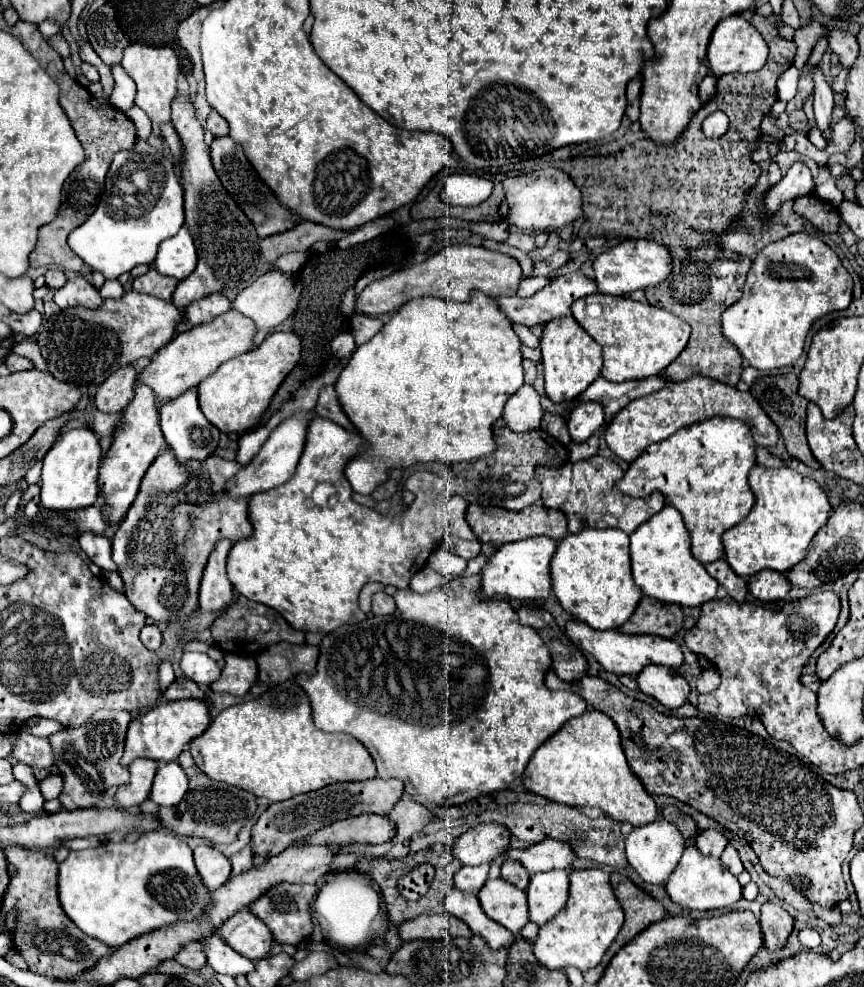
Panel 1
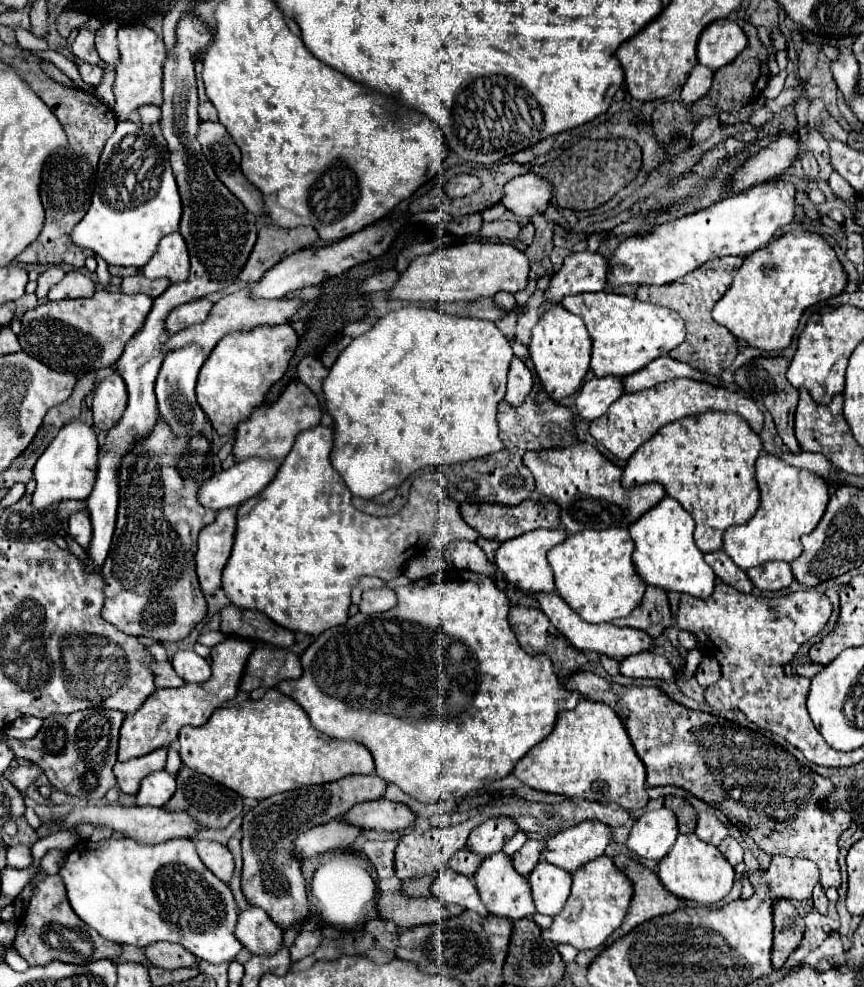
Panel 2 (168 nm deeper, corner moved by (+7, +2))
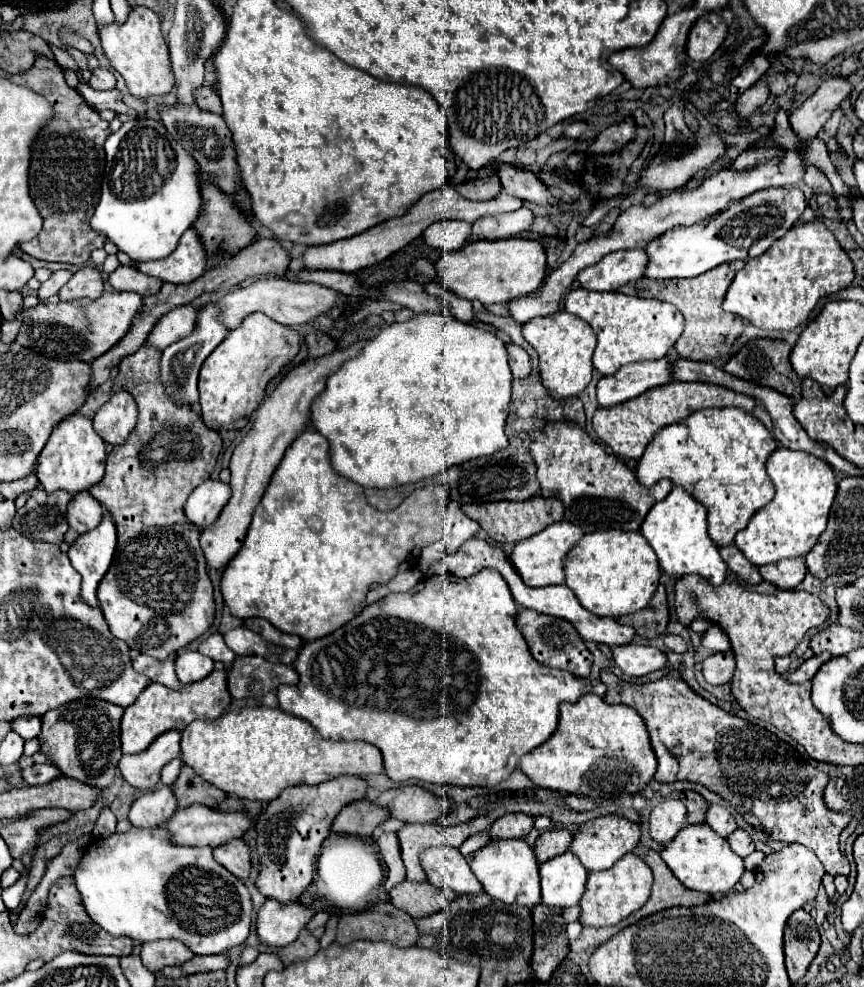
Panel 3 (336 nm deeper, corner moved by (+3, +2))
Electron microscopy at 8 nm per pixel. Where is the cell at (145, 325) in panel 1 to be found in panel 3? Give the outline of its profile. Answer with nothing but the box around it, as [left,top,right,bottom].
[17,292,143,362]

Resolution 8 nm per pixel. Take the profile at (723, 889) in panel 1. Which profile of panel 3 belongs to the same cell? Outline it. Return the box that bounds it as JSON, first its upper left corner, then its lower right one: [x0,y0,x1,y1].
[661,822,745,894]

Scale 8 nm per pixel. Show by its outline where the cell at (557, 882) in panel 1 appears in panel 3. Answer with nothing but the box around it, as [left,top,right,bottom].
[541,852,587,908]

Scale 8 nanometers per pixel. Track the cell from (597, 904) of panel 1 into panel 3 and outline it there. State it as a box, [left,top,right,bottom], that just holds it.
[579,852,653,926]

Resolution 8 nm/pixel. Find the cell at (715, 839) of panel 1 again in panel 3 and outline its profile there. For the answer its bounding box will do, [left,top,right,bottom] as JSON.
[707,804,737,838]

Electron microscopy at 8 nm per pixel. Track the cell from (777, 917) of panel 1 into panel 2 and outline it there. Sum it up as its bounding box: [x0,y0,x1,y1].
[771,898,805,968]

